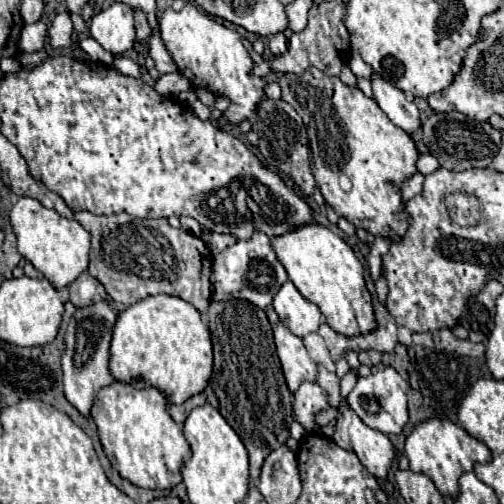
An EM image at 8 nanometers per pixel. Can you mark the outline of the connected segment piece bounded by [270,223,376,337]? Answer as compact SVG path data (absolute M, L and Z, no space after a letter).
M308 223L284 235L272 237L270 247L284 265L290 281L312 303L318 305L326 323L342 335L360 335L376 327L372 313L372 297L364 285L364 269L356 259L352 247L334 235L326 225Z

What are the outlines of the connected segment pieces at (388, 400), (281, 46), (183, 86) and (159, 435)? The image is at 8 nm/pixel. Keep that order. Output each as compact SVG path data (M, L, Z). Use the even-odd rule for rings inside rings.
M392 367L378 369L370 373L368 377L358 377L356 387L348 395L348 405L356 411L356 415L372 429L378 429L382 433L398 435L402 433L402 427L408 421L408 407L406 407L406 391L408 383L396 373Z
M276 33L276 35L272 35L270 41L268 41L268 47L270 47L270 51L272 51L274 55L282 55L282 53L286 51L286 45L288 45L288 41L286 41L284 33Z
M178 71L176 73L168 73L168 75L162 75L156 81L156 91L160 95L166 95L166 97L176 97L180 91L190 90L193 90L190 81L184 79L184 75L178 75Z
M114 381L100 389L92 419L98 425L104 453L124 479L142 489L170 489L182 481L182 467L192 455L190 445L182 435L182 427L168 415L168 403L156 387L140 391Z

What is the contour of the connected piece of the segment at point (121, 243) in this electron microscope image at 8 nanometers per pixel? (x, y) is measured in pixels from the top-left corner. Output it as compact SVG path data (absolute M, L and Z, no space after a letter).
M74 211L72 217L80 221L80 225L92 235L92 251L90 251L90 267L88 273L96 277L108 291L108 295L124 303L126 307L148 297L148 295L172 295L180 297L188 303L192 303L200 313L206 313L210 305L210 281L208 275L212 271L212 253L204 245L202 239L168 225L166 219L138 219L128 213L118 215L94 215L90 211Z

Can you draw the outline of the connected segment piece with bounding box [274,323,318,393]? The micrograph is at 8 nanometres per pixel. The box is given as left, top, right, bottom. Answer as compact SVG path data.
M278 323L274 327L274 341L290 393L296 393L304 381L316 381L318 367L308 355L300 337L292 335L282 323Z

